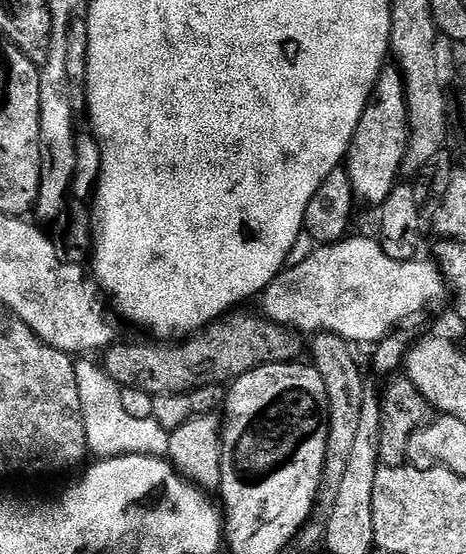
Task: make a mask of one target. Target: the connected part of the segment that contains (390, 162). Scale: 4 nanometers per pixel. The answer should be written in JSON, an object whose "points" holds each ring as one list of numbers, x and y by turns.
{"points":[[397,65,382,67,378,82,369,104,364,108,364,116,354,133,350,151,346,153,344,168,352,180,354,197,359,203,367,202,374,208,381,207,388,196,399,185,398,174,403,173,402,165,410,143,410,112,406,99,406,82]]}

